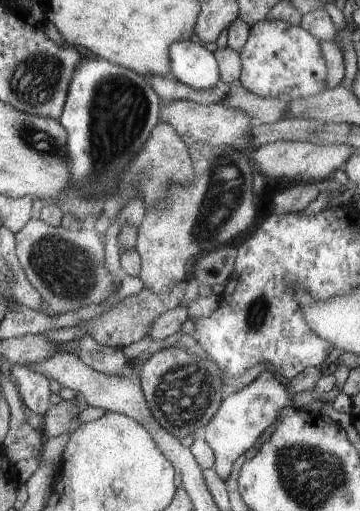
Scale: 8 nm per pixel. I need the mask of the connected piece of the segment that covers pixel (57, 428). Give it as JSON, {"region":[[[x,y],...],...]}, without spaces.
{"region":[[[60,400],[54,406],[48,406],[48,410],[42,416],[42,436],[44,438],[56,438],[60,434],[72,434],[78,430],[80,420],[78,414],[82,412],[80,400]]]}

